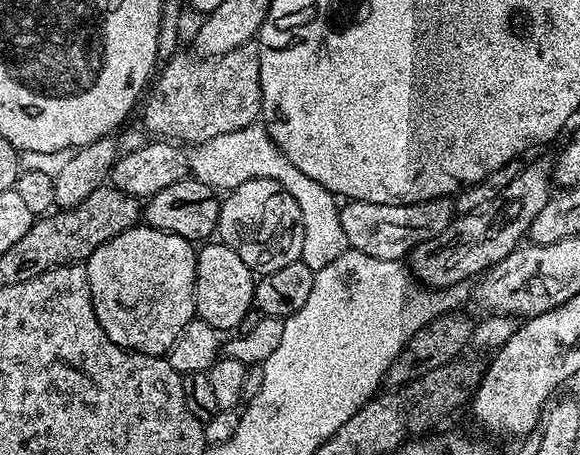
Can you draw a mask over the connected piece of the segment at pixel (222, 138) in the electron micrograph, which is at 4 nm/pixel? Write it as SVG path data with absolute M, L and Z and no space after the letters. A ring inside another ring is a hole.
M254 123L239 131L227 131L227 135L215 135L215 139L190 148L187 153L189 173L215 191L228 191L251 179L275 179L299 203L299 215L303 219L303 247L300 260L313 270L322 269L343 255L349 248L343 225L339 223L339 201L331 190L315 183L309 175L303 175L299 167L286 157L269 138L264 124Z

